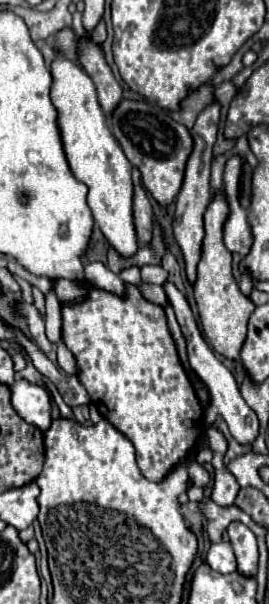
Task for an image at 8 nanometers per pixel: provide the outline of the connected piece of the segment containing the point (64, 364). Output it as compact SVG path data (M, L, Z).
M58 341L58 365L68 373L74 375L76 373L76 359L72 355L72 351L68 351L68 347L64 345L64 341Z

